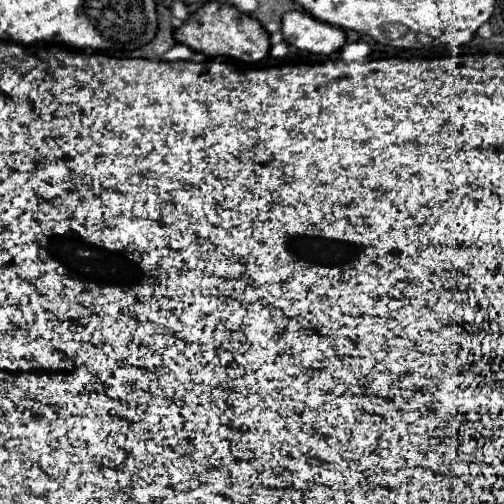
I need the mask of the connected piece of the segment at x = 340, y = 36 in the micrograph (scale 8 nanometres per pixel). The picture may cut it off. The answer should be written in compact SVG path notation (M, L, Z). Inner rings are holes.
M288 11L282 15L282 35L288 45L294 45L302 51L330 55L338 51L346 35L342 29L326 25L306 11Z

